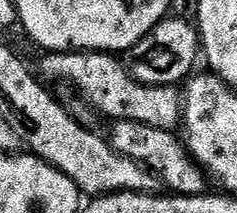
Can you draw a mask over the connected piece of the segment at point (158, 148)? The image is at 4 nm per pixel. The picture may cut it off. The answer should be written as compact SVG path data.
M133 120L112 121L109 141L121 156L129 156L129 160L137 160L145 164L158 176L160 183L172 194L197 196L209 190L209 178L203 169L195 163L193 155L178 133L153 128L153 124L137 124Z

